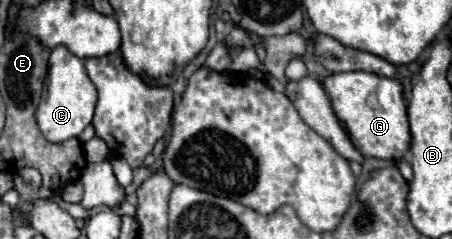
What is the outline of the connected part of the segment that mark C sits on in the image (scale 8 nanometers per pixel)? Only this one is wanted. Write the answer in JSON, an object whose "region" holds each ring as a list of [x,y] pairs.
{"region":[[[56,46],[50,52],[41,98],[36,120],[40,132],[50,142],[64,142],[68,138],[76,138],[92,122],[96,106],[96,88],[84,72],[84,62],[78,56],[74,56],[66,46]]]}

